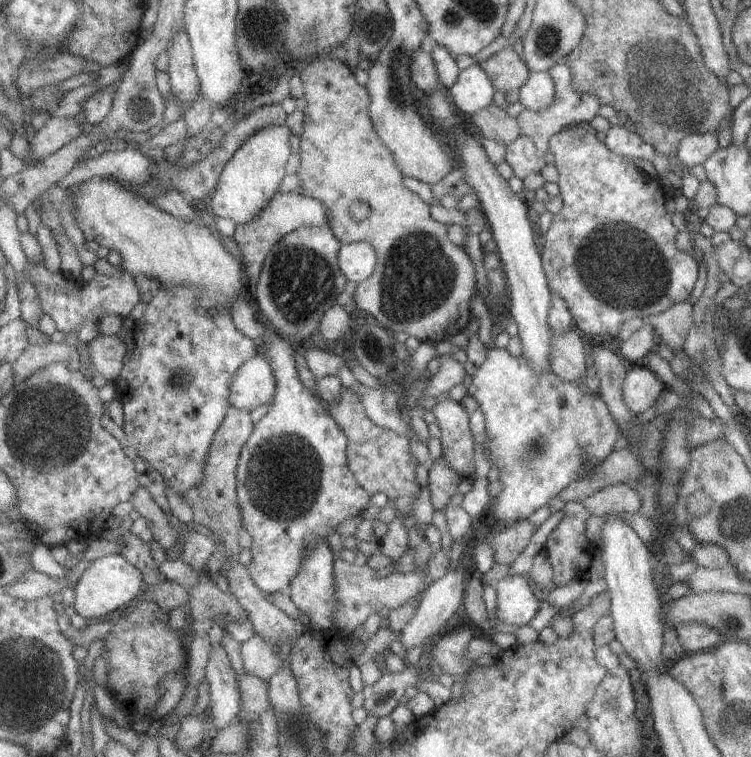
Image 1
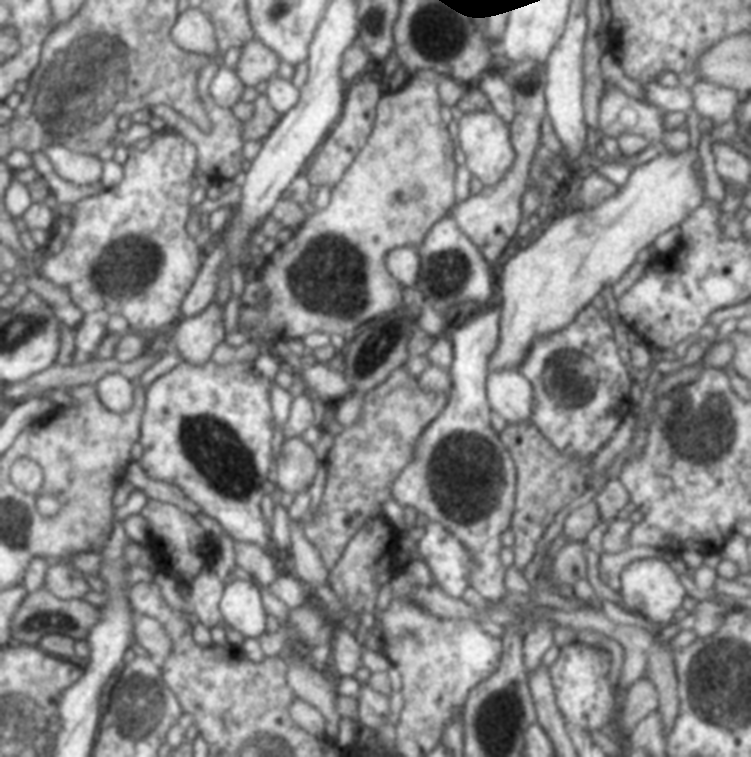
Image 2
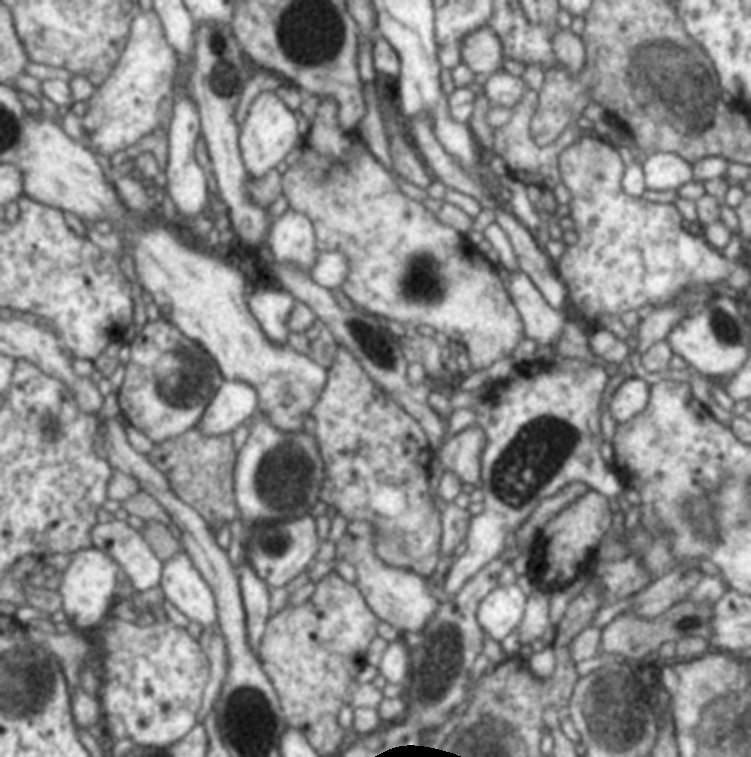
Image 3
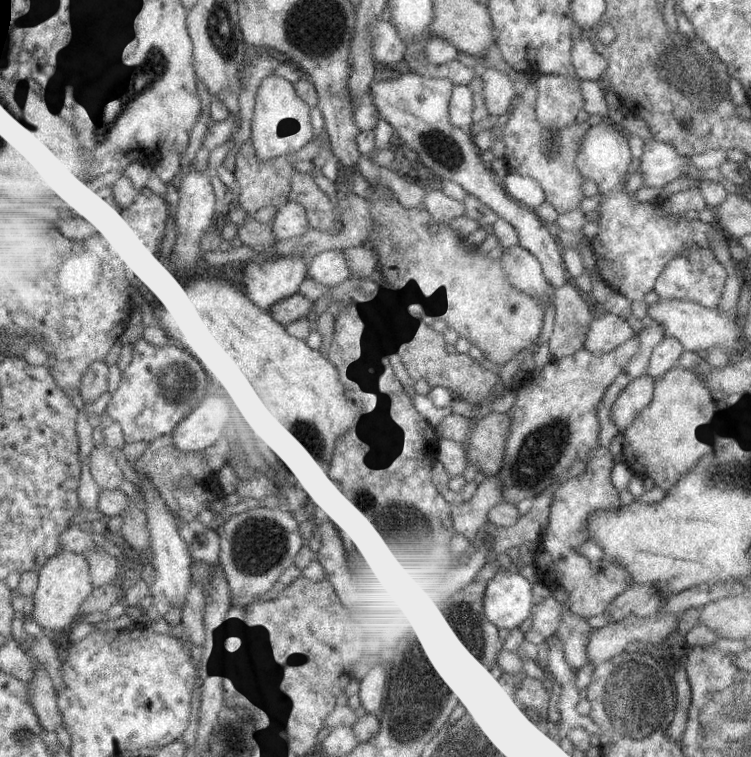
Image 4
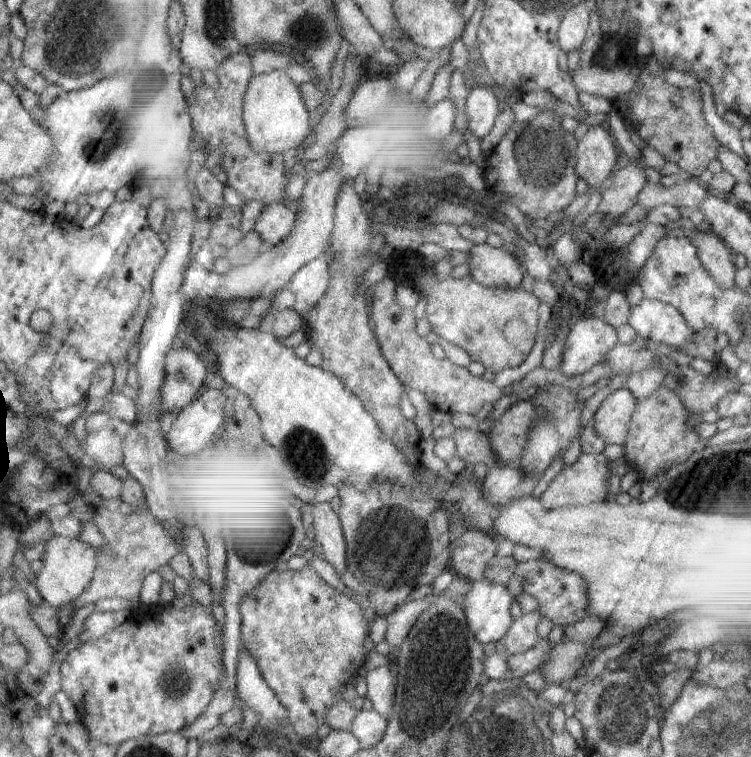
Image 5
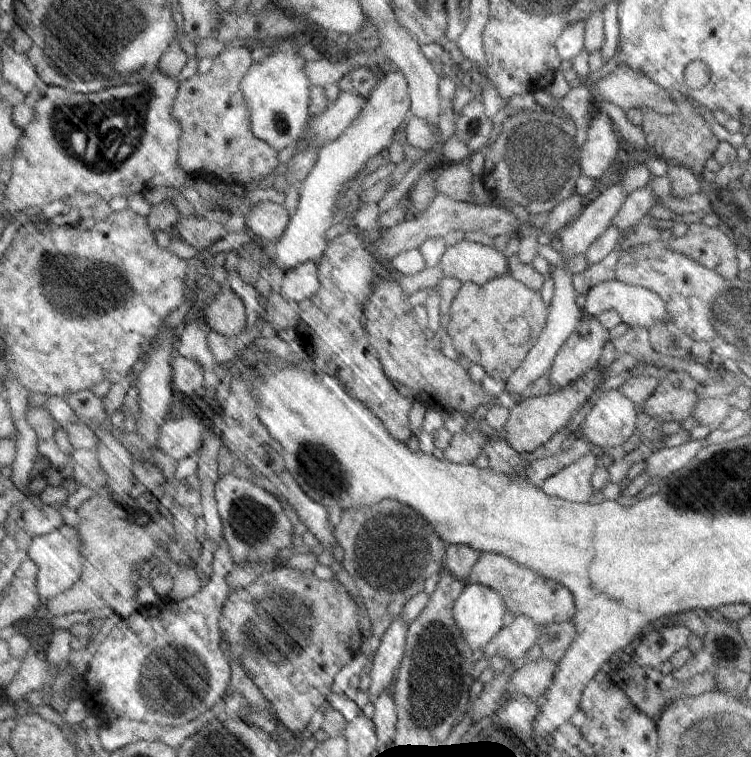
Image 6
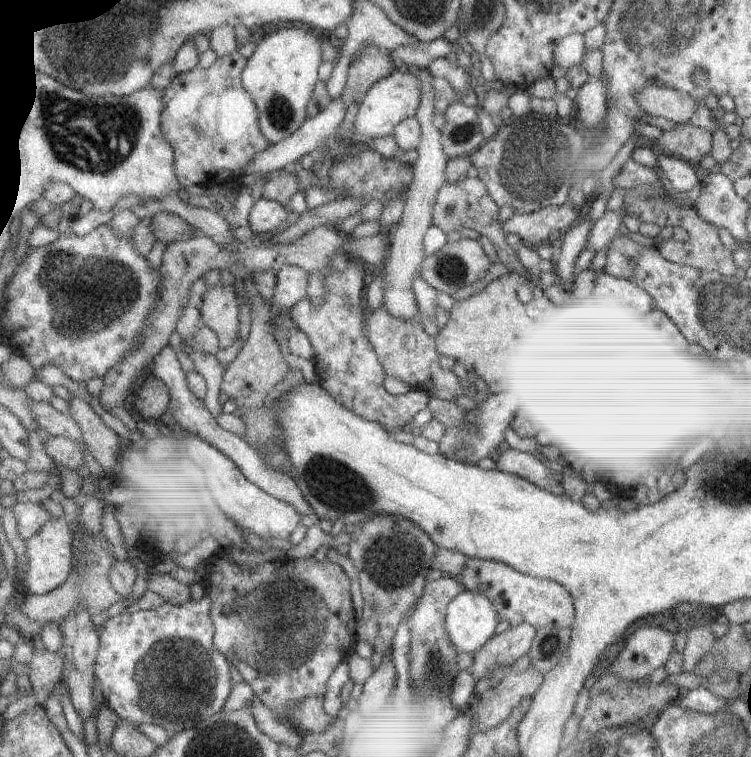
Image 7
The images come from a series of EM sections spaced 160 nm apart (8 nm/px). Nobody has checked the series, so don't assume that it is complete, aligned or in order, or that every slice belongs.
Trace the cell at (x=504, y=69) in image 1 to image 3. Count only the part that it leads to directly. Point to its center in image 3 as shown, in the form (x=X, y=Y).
(x=483, y=50)

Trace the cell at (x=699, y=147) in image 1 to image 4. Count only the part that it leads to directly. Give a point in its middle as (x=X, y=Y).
(x=661, y=164)

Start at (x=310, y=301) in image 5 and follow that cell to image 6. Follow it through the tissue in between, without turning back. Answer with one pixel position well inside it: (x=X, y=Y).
(x=300, y=284)

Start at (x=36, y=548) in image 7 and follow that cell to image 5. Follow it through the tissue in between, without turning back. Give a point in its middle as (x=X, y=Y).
(x=70, y=563)

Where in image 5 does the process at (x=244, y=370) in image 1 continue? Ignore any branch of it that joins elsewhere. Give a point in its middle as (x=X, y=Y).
(x=200, y=422)

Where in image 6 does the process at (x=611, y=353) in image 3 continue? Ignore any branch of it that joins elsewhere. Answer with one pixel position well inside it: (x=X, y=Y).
(x=581, y=353)

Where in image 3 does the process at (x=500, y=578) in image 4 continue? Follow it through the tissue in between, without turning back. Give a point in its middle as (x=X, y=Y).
(x=501, y=612)

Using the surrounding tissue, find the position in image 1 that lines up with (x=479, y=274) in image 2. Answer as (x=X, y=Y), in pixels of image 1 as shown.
(x=271, y=274)

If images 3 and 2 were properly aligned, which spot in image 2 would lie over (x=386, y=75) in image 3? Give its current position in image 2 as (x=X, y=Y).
(x=364, y=75)

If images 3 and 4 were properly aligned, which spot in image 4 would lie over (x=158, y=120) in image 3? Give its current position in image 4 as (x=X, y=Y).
(x=164, y=115)

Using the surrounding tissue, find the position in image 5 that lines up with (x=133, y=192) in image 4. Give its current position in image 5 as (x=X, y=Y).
(x=125, y=199)

